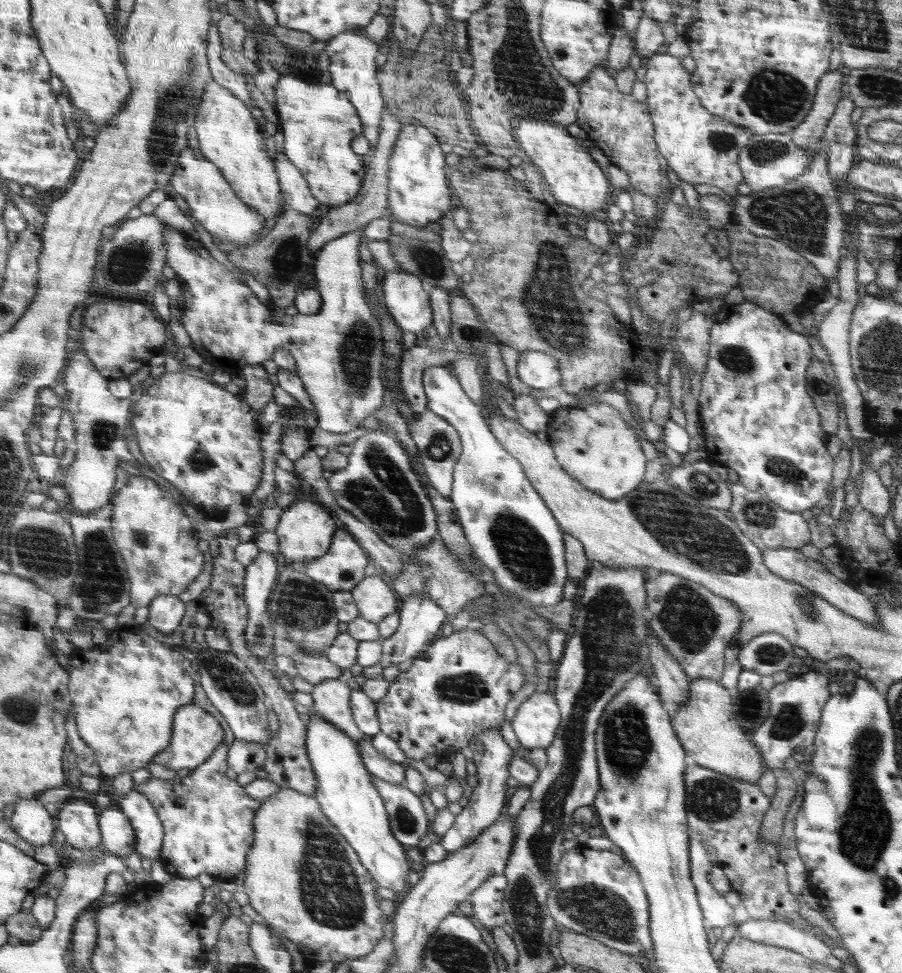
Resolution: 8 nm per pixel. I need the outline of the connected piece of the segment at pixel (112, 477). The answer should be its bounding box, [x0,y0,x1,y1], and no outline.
[64,344,138,515]

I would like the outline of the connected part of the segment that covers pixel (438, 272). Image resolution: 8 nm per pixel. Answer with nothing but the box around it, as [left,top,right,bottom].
[387,235,458,290]

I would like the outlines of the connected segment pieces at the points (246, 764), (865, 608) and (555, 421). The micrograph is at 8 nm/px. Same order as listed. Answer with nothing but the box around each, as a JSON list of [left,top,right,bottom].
[[229,739,266,779],[762,549,879,626],[546,402,646,500]]

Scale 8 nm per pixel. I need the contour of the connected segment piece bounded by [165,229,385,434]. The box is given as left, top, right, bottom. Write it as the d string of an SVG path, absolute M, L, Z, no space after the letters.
M168 229L165 232L169 250L168 262L183 284L186 299L184 325L192 338L192 345L206 356L208 363L225 370L229 370L227 366L234 364L241 364L243 368L248 365L260 365L273 358L277 348L285 348L294 358L296 374L302 380L312 404L316 407L318 428L336 434L356 430L358 424L366 418L366 414L373 414L374 410L378 410L382 398L385 398L382 384L382 324L379 324L370 304L364 298L366 292L362 290L364 286L360 276L363 231L353 230L327 242L314 257L314 274L323 302L320 310L296 318L286 314L277 320L273 315L273 306L262 304L245 282L238 280L228 270L228 266L218 262L210 254L200 239L196 240L192 234L178 229Z

